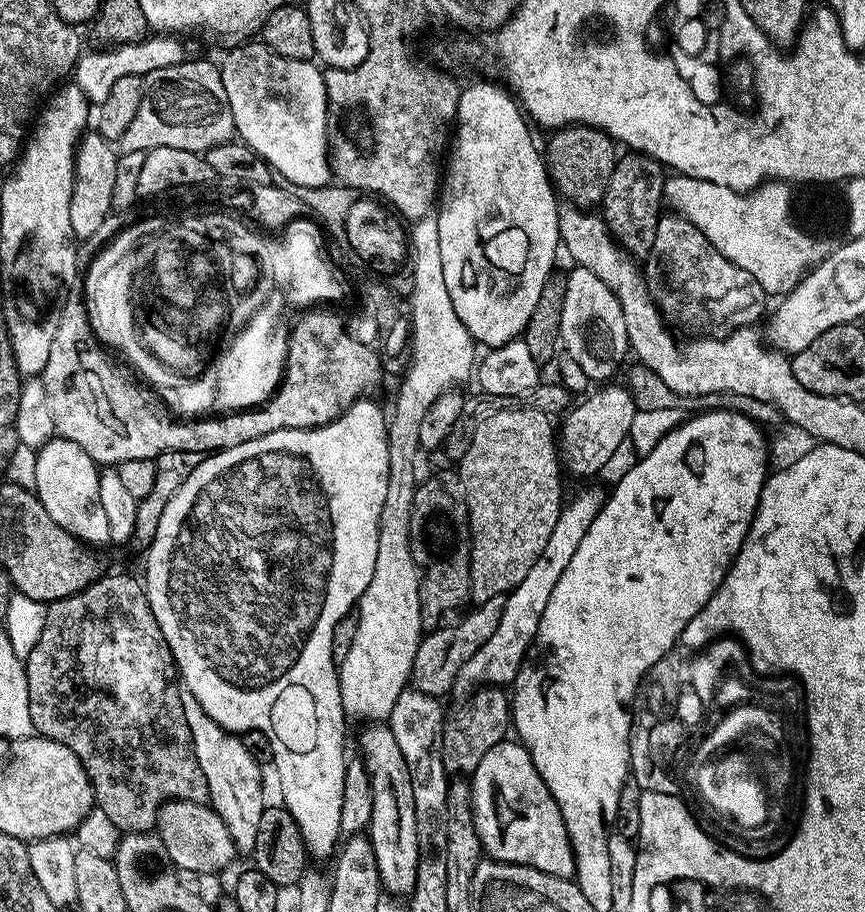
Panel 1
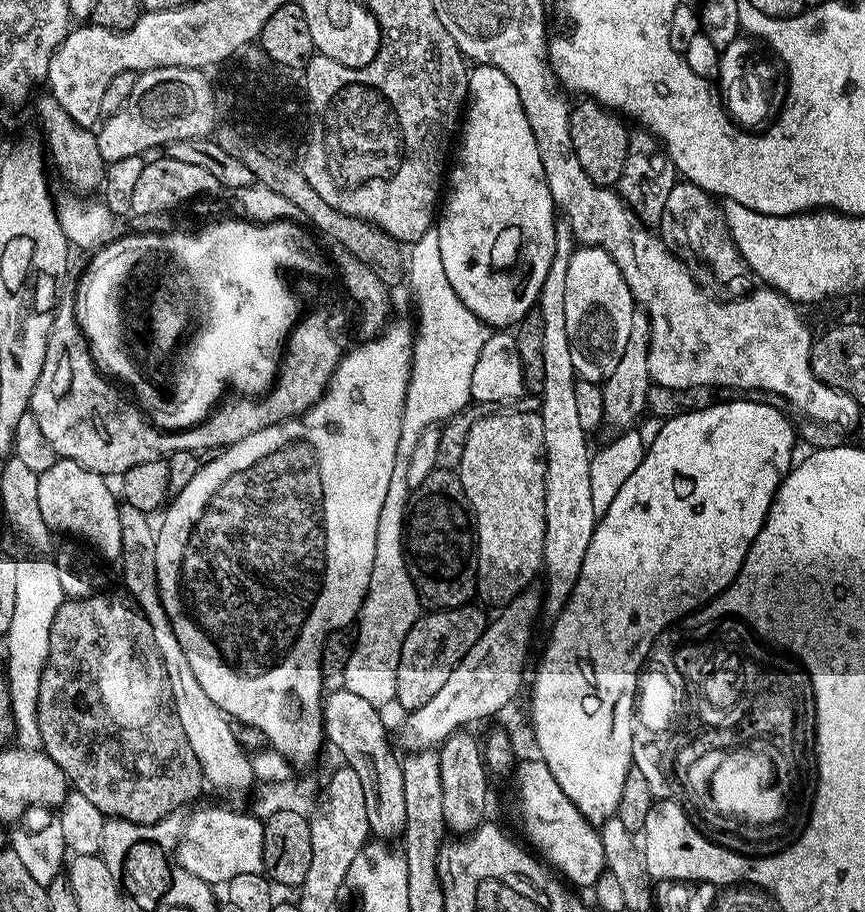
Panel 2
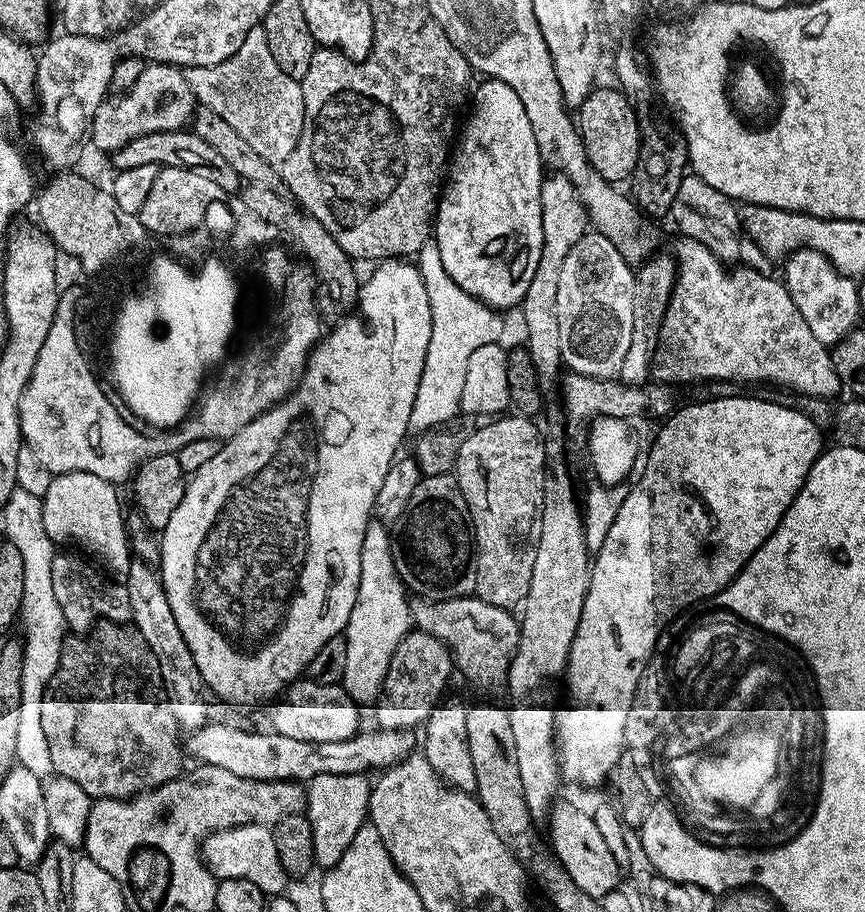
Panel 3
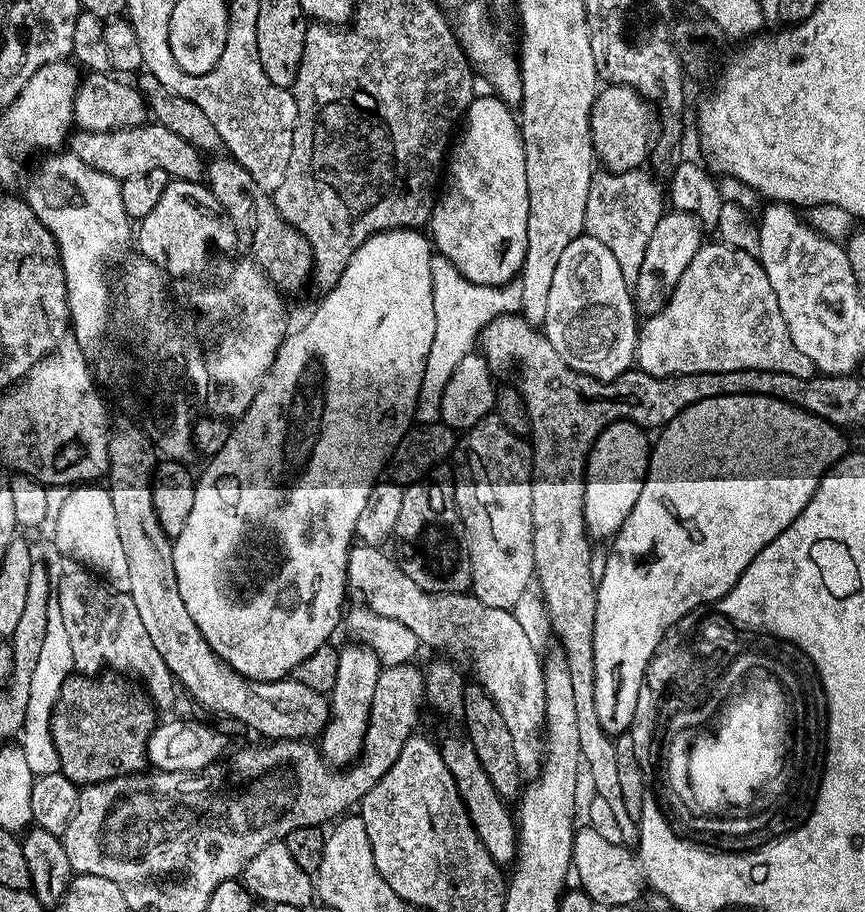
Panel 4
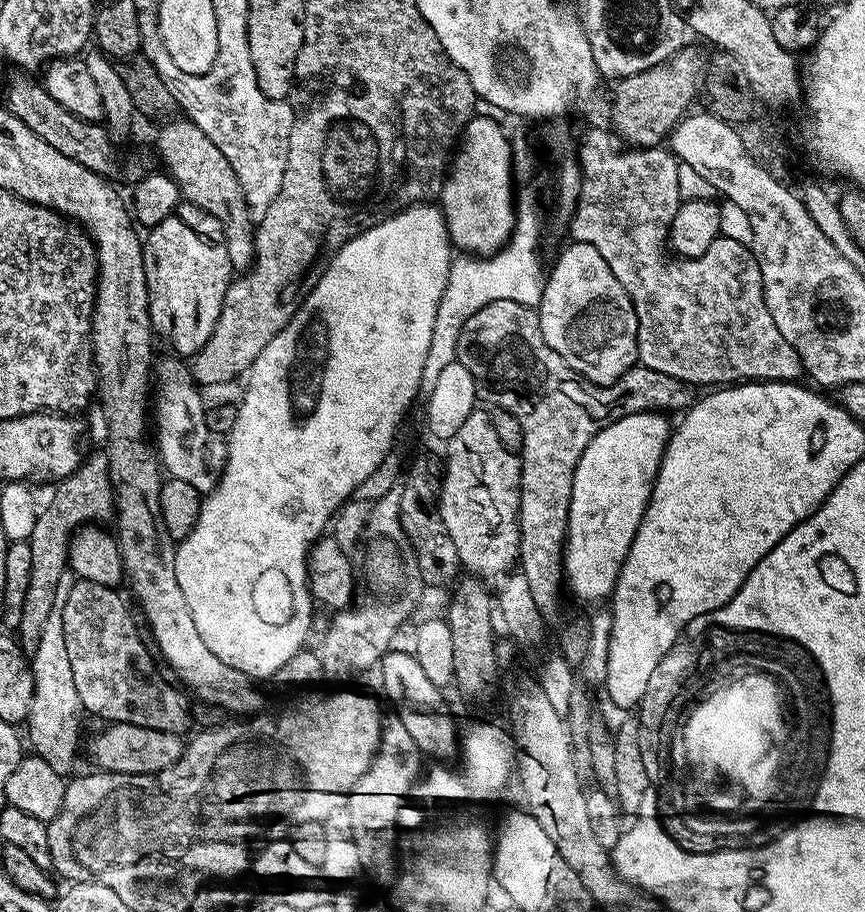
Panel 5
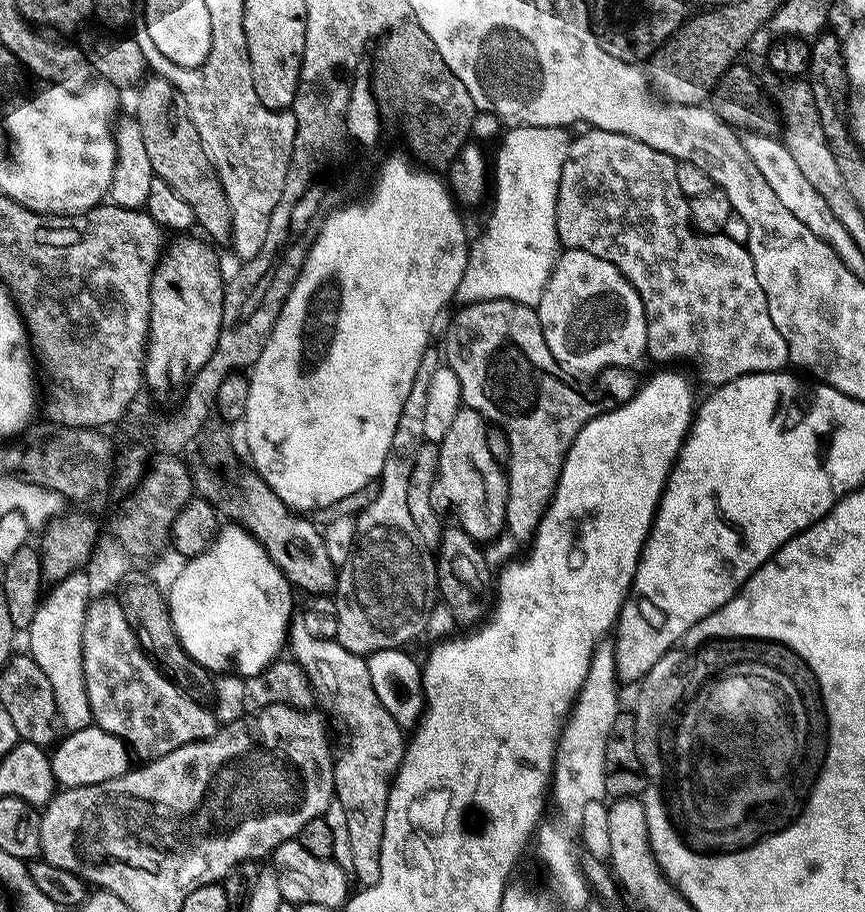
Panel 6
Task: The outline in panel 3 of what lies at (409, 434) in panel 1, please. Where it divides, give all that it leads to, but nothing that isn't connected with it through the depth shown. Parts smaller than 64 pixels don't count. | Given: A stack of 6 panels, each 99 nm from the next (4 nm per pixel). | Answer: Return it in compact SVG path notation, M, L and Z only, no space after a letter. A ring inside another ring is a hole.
M426 243L418 254L418 267L426 286L426 298L430 298L432 333L430 346L426 346L426 362L422 370L422 382L418 382L418 394L414 398L414 410L410 410L409 433L423 434L431 428L447 425L456 415L461 415L460 399L466 379L466 364L470 354L487 343L497 343L504 332L504 320L499 311L483 304L478 298L466 294L442 266L438 246ZM369 523L366 534L362 538L362 558L360 559L360 585L354 602L354 610L350 610L350 618L344 641L346 642L346 674L342 687L350 694L350 698L361 706L375 705L384 691L384 679L390 666L390 658L394 658L394 650L398 650L398 642L413 627L410 596L392 561L393 537L383 523Z

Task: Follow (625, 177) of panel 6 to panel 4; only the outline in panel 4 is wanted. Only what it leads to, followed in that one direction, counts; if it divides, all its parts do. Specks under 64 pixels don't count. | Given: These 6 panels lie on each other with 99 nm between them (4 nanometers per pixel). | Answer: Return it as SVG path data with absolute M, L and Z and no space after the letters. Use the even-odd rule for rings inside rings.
M716 242L716 260L694 260L690 266L692 272L682 274L664 314L645 321L639 329L635 358L639 371L651 376L718 370L778 370L781 374L794 374L794 378L817 375L814 362L794 346L790 330L786 330L786 318L782 318L782 310L778 310L778 298L770 287L770 278L766 278L766 270L755 255Z

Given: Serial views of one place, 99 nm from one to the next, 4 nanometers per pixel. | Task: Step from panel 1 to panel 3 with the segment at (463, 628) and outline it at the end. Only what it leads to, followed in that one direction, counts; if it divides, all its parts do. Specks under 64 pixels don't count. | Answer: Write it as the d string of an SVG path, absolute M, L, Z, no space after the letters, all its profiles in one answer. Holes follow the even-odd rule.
M408 631L402 642L398 642L394 658L390 658L390 666L384 679L384 691L374 708L380 715L379 727L419 729L437 704L441 703L445 695L444 687L447 686L452 672L454 676L454 661L448 645L425 632Z

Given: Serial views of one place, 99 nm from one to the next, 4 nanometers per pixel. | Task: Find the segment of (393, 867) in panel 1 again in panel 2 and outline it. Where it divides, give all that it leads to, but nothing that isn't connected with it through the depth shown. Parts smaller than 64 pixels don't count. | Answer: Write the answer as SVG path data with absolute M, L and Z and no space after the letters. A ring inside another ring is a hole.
M346 690L329 691L322 701L324 734L329 745L340 751L343 763L356 771L366 796L371 835L384 842L403 837L406 826L406 794L404 793L404 765L396 757L388 732L384 729L381 709Z

